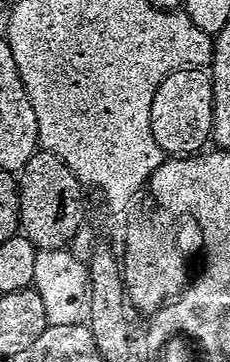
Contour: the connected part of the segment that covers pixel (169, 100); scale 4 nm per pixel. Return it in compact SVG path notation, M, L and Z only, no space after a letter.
M204 67L177 69L158 85L150 108L149 124L153 140L169 156L198 153L210 139L212 130L212 82Z

